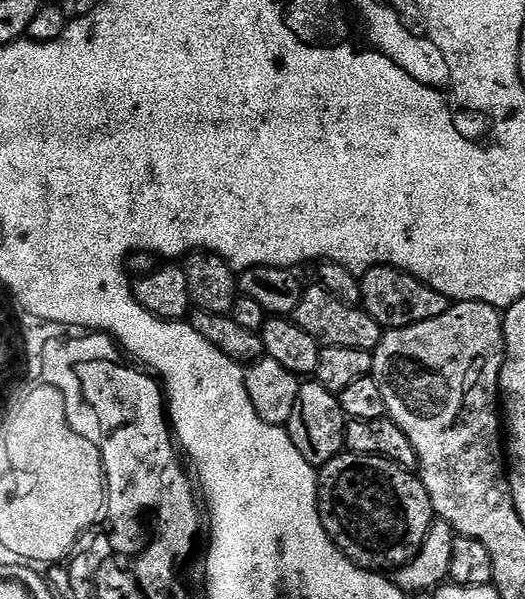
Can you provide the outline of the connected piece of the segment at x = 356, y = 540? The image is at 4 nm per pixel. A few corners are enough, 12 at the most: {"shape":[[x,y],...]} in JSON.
{"shape":[[344,453],[319,516],[368,573],[417,557],[435,510],[418,474]]}

